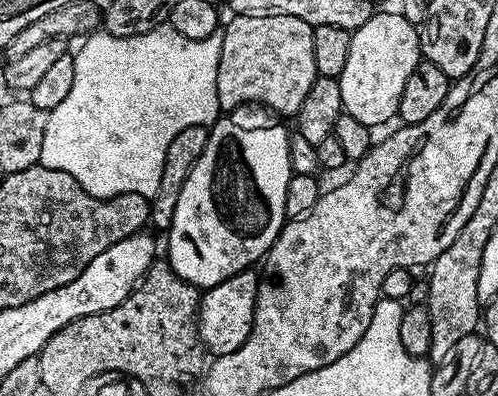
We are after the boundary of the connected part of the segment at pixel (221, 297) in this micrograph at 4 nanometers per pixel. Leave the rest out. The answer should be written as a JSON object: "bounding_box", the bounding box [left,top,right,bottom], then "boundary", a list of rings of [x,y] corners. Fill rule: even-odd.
{"bounding_box":[198,269,259,356],"boundary":[[[247,269],[220,281],[220,285],[207,287],[201,292],[198,304],[198,338],[211,356],[236,353],[252,333],[254,314],[258,308],[259,272]]]}

